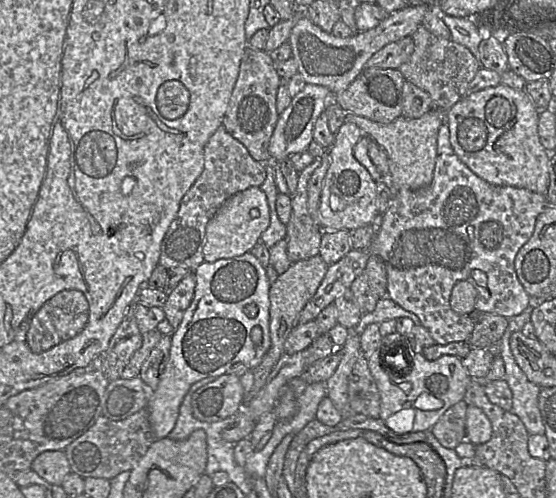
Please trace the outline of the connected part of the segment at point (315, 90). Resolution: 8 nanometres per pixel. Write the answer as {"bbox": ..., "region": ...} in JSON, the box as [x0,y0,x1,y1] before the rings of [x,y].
{"bbox":[268,84,332,162],"region":[[[306,84],[304,89],[292,98],[290,105],[279,114],[269,142],[268,151],[273,160],[280,162],[295,153],[307,151],[313,140],[315,123],[332,101],[332,96],[331,91],[324,86]]]}

